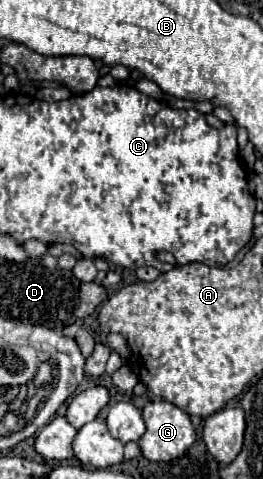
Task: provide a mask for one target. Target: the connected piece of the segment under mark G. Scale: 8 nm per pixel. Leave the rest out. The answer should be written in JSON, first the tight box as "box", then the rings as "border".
{"box":[139,400,195,462],"border":[[[153,400],[143,408],[143,420],[147,430],[139,440],[139,448],[151,462],[175,460],[195,442],[189,414],[175,404]]]}

